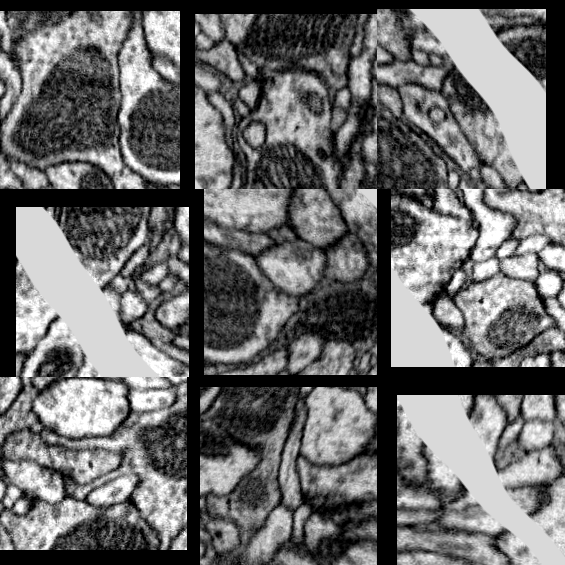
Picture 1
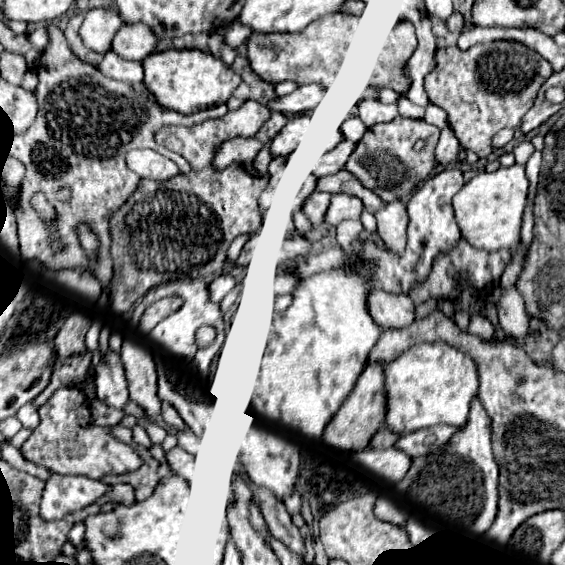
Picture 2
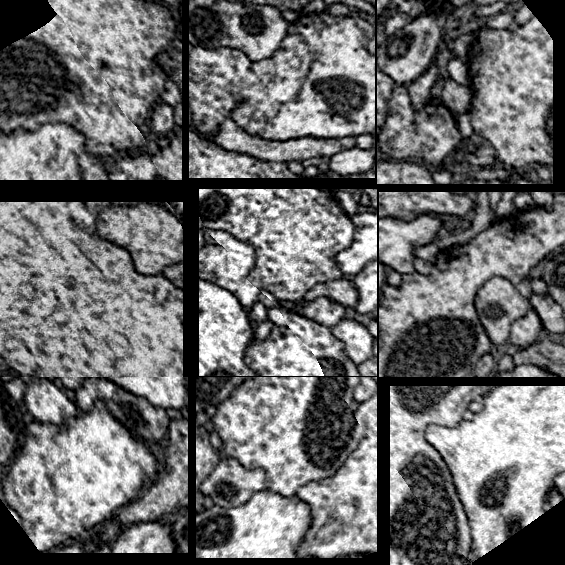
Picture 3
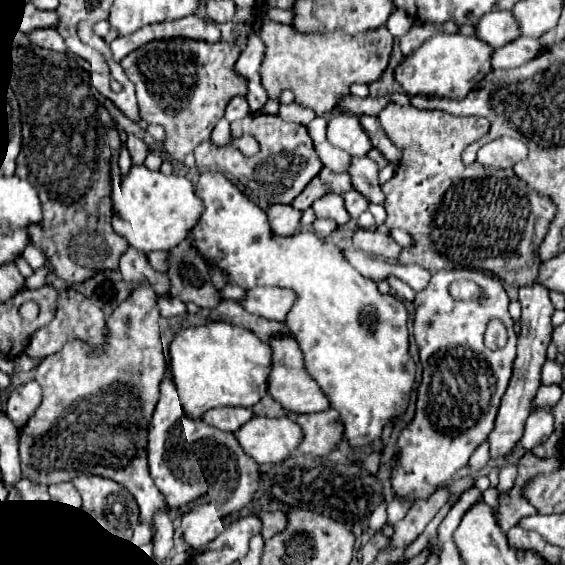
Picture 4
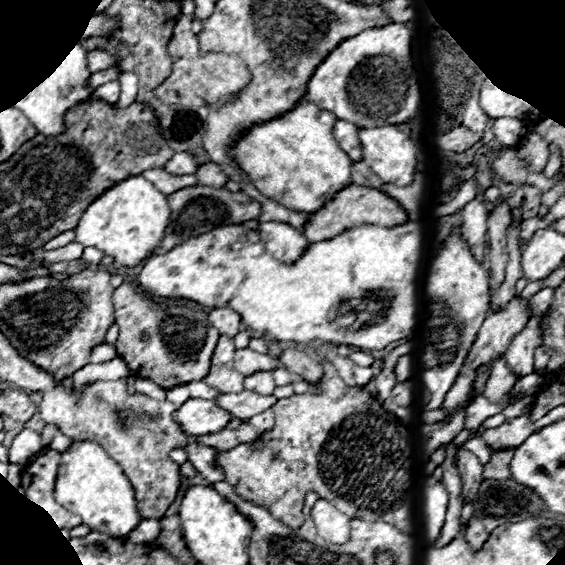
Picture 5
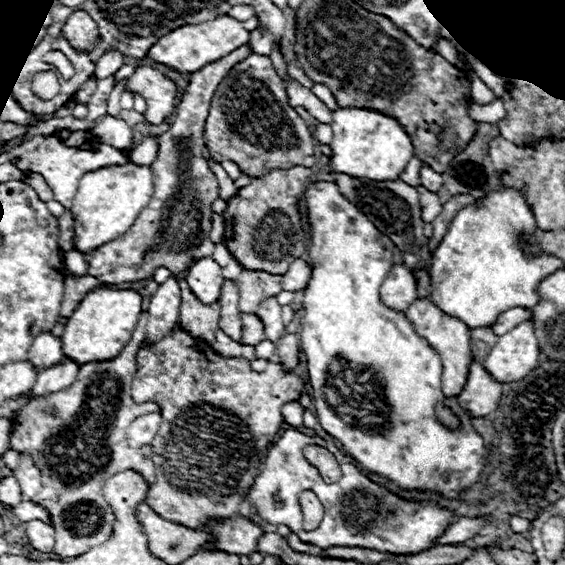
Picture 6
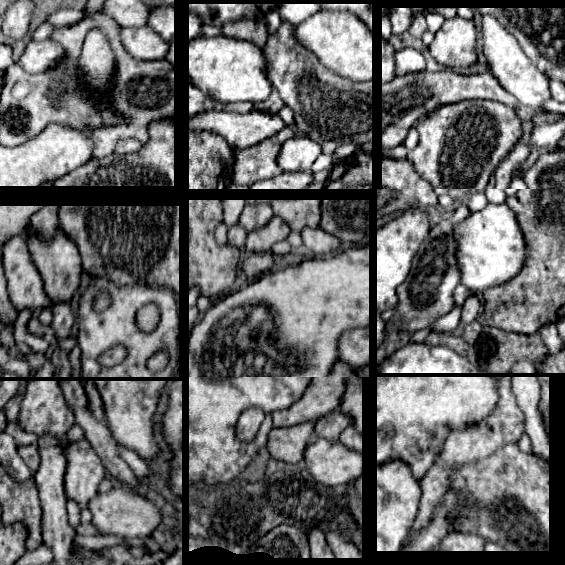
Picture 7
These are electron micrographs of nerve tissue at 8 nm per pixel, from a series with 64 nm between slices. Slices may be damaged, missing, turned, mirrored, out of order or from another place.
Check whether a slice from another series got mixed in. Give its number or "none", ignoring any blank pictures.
3

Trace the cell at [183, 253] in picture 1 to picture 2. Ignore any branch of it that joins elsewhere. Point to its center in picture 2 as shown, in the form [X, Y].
[106, 417]

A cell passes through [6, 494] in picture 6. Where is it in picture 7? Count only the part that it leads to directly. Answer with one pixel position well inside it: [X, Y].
[1, 58]

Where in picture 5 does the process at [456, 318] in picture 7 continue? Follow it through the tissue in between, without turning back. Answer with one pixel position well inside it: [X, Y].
[209, 174]

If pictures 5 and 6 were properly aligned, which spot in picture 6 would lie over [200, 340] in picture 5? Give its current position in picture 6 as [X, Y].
[276, 258]

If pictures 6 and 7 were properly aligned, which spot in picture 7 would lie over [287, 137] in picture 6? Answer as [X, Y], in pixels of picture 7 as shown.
[462, 181]

